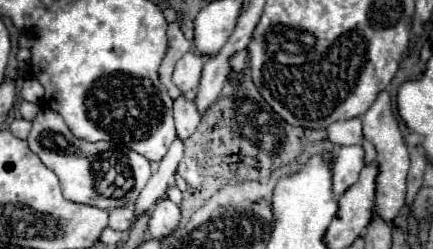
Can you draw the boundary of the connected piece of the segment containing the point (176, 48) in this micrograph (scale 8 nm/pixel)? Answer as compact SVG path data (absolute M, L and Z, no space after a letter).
M175 20L169 24L169 30L167 30L167 36L169 36L169 50L165 54L165 60L161 64L161 82L169 88L169 96L173 96L173 100L177 96L181 96L181 90L173 84L171 76L173 76L173 68L177 64L177 60L189 52L191 48L191 42L183 36L181 32L181 20Z

